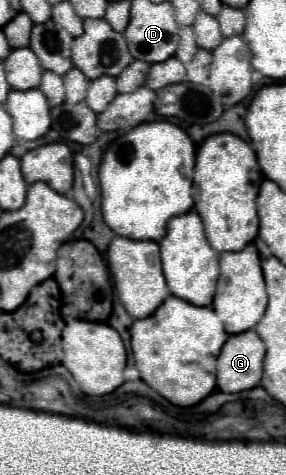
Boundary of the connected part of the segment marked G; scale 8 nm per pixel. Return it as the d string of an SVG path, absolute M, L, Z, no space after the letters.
M254 330L232 334L218 356L218 390L242 392L256 388L262 378L264 342Z

